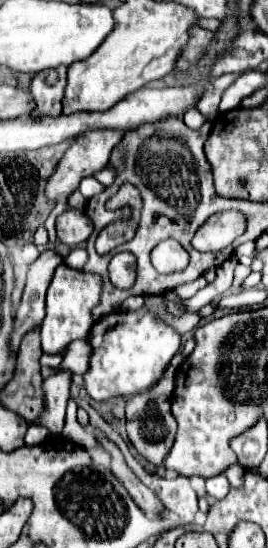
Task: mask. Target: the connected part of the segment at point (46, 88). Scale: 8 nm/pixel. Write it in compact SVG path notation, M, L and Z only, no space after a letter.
M65 65L37 73L31 83L31 93L37 101L33 115L39 115L39 113L59 115L63 109L65 85L67 85L67 67Z

